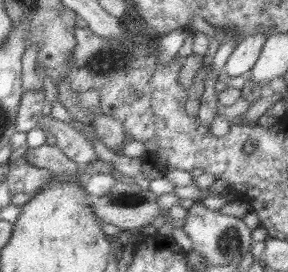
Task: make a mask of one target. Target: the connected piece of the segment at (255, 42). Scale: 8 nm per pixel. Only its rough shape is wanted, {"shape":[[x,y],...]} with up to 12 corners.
{"shape":[[260,30],[240,38],[223,71],[249,74],[266,38]]}

